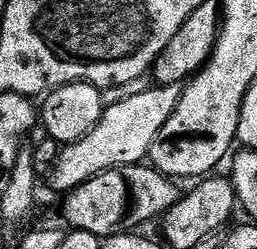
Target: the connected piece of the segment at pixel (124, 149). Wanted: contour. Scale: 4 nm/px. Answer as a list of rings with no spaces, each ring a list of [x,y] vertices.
[[[153,85],[153,90],[140,90],[129,98],[120,98],[116,103],[105,105],[104,115],[82,136],[82,140],[67,143],[52,166],[52,186],[61,192],[76,190],[86,180],[98,176],[107,170],[123,166],[139,166],[147,159],[154,144],[154,136],[162,132],[166,120],[180,102],[182,93],[179,85]]]

